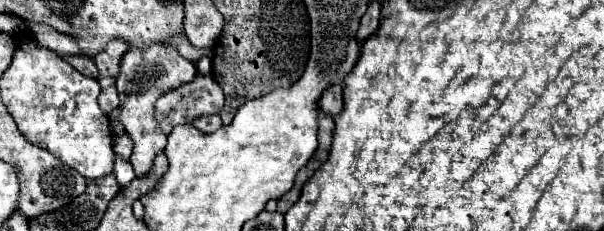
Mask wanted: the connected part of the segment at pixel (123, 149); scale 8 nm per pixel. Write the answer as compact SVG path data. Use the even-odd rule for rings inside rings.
M124 132L120 138L116 138L116 142L114 142L114 152L116 152L118 156L122 156L122 158L130 158L132 148L134 148L134 142L128 138L126 132Z

